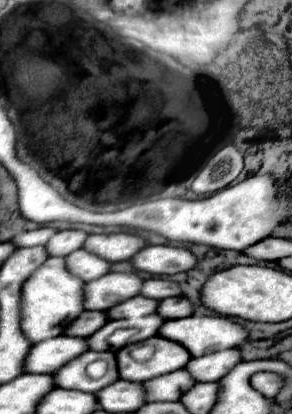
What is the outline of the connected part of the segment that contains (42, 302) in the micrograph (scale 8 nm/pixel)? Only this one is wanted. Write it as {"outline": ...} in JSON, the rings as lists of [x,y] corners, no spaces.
{"outline":[[[48,258],[22,284],[22,290],[20,290],[22,322],[20,324],[22,324],[24,336],[32,344],[62,334],[62,328],[66,328],[66,324],[74,320],[74,316],[78,316],[78,312],[82,310],[84,310],[82,308],[82,280],[76,280],[76,276],[72,276],[66,270],[64,258]]]}

